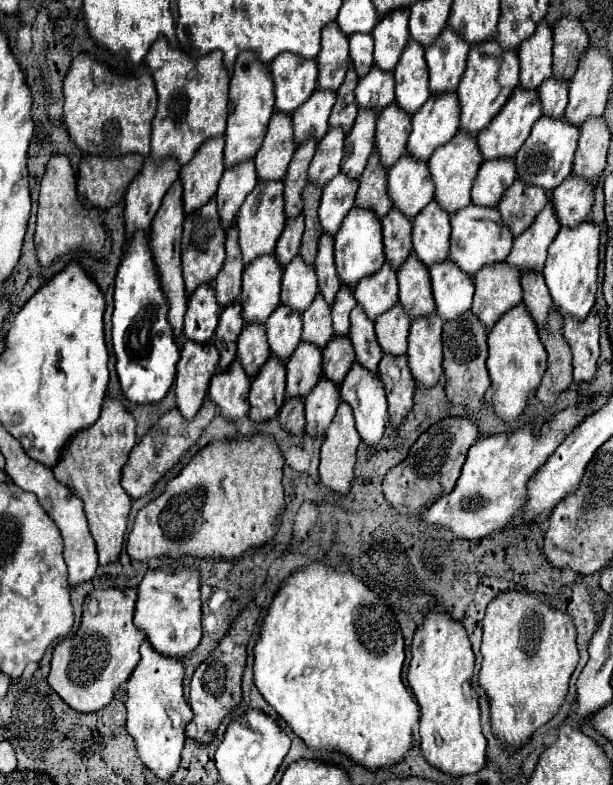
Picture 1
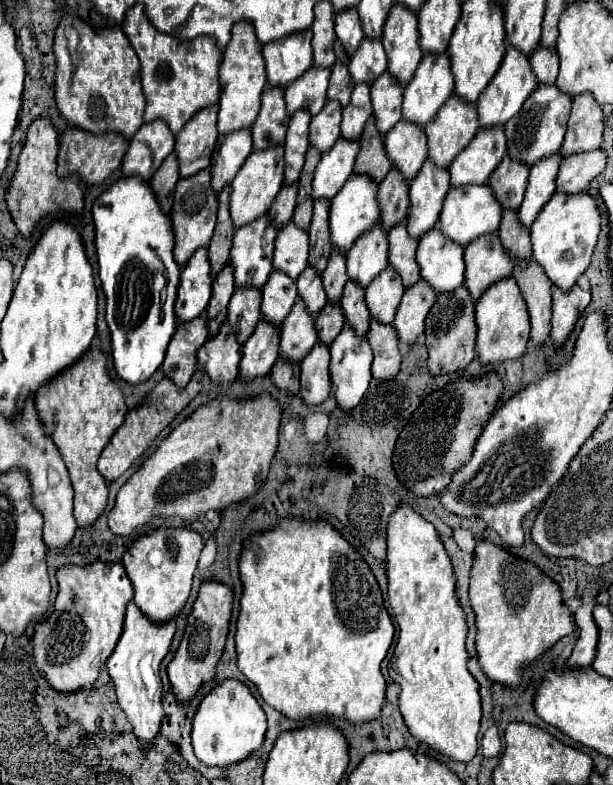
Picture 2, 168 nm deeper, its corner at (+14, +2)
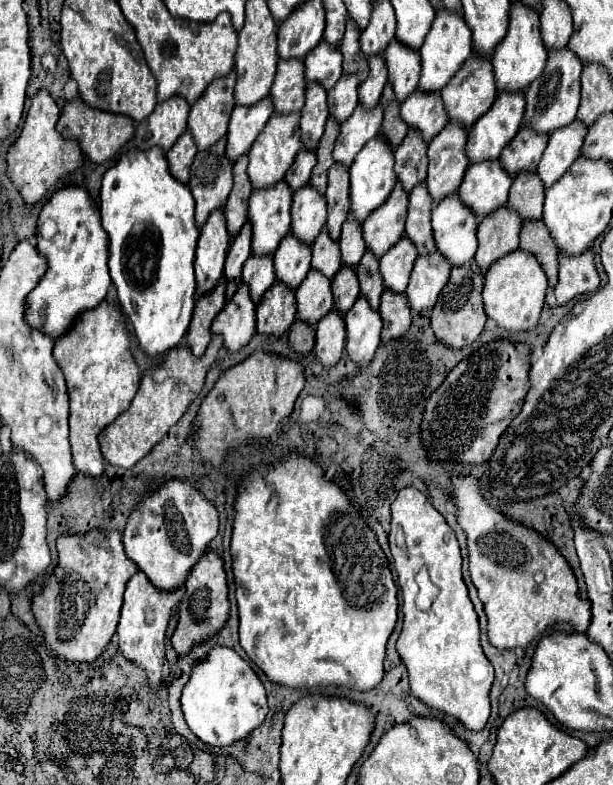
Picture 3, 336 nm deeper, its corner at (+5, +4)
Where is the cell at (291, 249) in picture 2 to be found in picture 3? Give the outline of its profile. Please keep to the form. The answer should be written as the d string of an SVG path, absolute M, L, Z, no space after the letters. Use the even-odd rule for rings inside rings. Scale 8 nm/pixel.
M303 185L303 189L293 193L291 207L291 231L301 241L311 245L321 233L327 221L327 199L323 193L313 189L313 185Z

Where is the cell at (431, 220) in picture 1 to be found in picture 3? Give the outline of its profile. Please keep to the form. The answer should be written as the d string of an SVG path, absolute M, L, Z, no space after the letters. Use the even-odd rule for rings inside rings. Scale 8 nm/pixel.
M447 121L443 133L435 135L435 139L429 141L427 187L435 201L441 201L445 195L459 189L463 175L469 167L465 145L467 129L451 125L451 121Z

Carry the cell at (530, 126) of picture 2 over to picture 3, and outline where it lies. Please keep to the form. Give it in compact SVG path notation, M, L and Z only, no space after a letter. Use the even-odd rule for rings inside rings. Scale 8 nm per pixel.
M555 49L555 53L547 55L547 65L543 69L543 77L539 77L539 81L533 81L527 91L525 91L525 99L527 99L527 109L525 109L525 117L523 123L533 127L539 133L551 133L563 125L569 125L579 109L579 93L581 93L581 61L579 57L575 57L575 53L571 53L571 49Z

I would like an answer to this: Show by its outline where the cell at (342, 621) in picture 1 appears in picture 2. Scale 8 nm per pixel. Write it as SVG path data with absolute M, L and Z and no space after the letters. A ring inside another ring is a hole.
M284 519L278 527L270 529L268 533L254 535L246 543L246 549L242 551L242 557L240 557L240 579L244 585L244 593L242 593L242 601L240 601L240 617L238 617L238 631L236 631L238 669L256 685L260 697L270 707L280 711L284 717L294 719L294 721L326 715L330 719L348 719L350 723L360 725L360 723L378 719L378 715L382 713L382 707L384 707L384 699L386 699L386 679L382 675L380 663L384 661L384 657L392 645L394 627L392 627L390 615L384 607L382 593L380 593L380 587L378 587L374 575L370 573L368 565L360 559L360 555L352 549L352 545L346 539L342 539L324 521L310 523L310 521L300 521L300 519Z

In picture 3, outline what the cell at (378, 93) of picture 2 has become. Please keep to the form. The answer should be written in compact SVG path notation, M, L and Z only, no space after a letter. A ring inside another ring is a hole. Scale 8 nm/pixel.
M395 39L387 47L389 49L383 55L389 69L389 81L393 83L393 91L399 101L405 101L419 83L421 57L419 53L411 53L411 49L403 49L403 45L399 45Z

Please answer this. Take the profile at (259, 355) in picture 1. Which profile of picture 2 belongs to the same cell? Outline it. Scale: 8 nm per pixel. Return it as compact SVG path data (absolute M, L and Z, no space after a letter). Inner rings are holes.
M236 289L230 299L226 321L234 329L240 345L246 343L260 321L260 299L262 295L256 289Z

